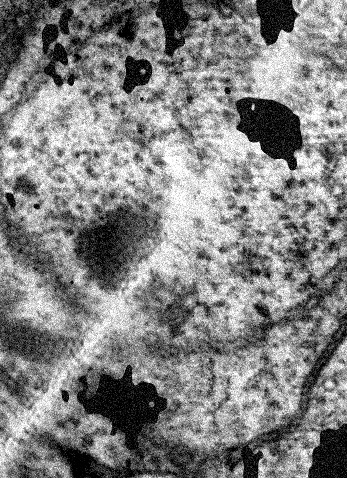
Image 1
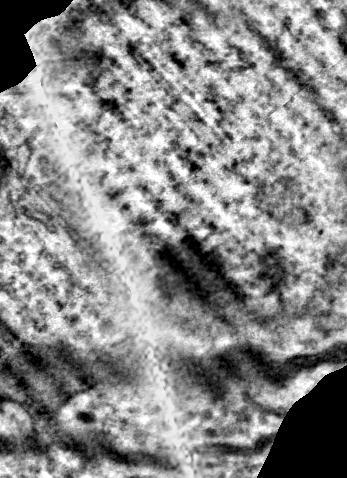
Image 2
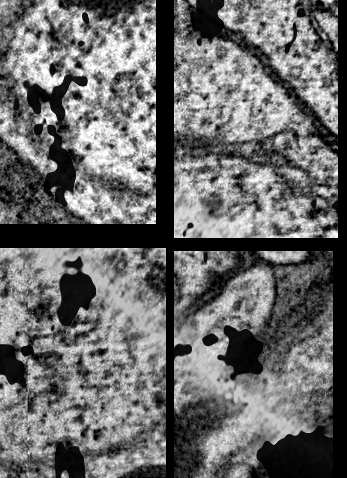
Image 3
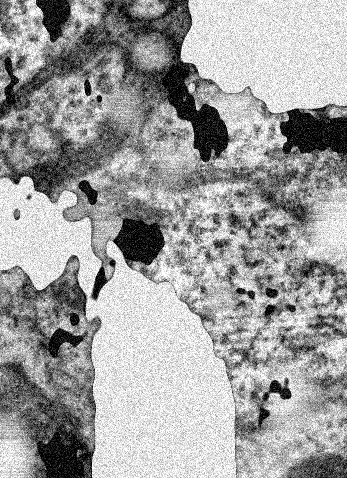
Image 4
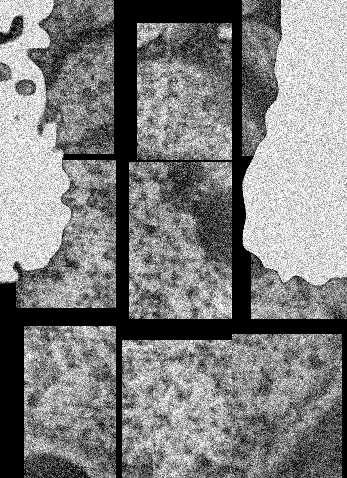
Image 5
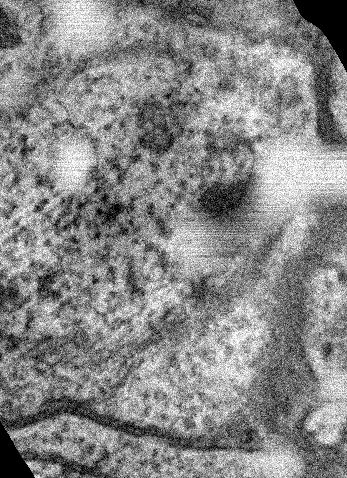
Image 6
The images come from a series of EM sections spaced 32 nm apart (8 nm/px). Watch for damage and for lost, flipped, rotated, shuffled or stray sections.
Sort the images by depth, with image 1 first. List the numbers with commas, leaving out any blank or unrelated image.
1, 5, 3, 6, 2, 4

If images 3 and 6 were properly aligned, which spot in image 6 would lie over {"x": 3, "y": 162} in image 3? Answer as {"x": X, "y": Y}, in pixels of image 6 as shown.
{"x": 223, "y": 10}

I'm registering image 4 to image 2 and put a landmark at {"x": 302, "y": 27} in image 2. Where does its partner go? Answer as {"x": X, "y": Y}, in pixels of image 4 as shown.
{"x": 248, "y": 467}

